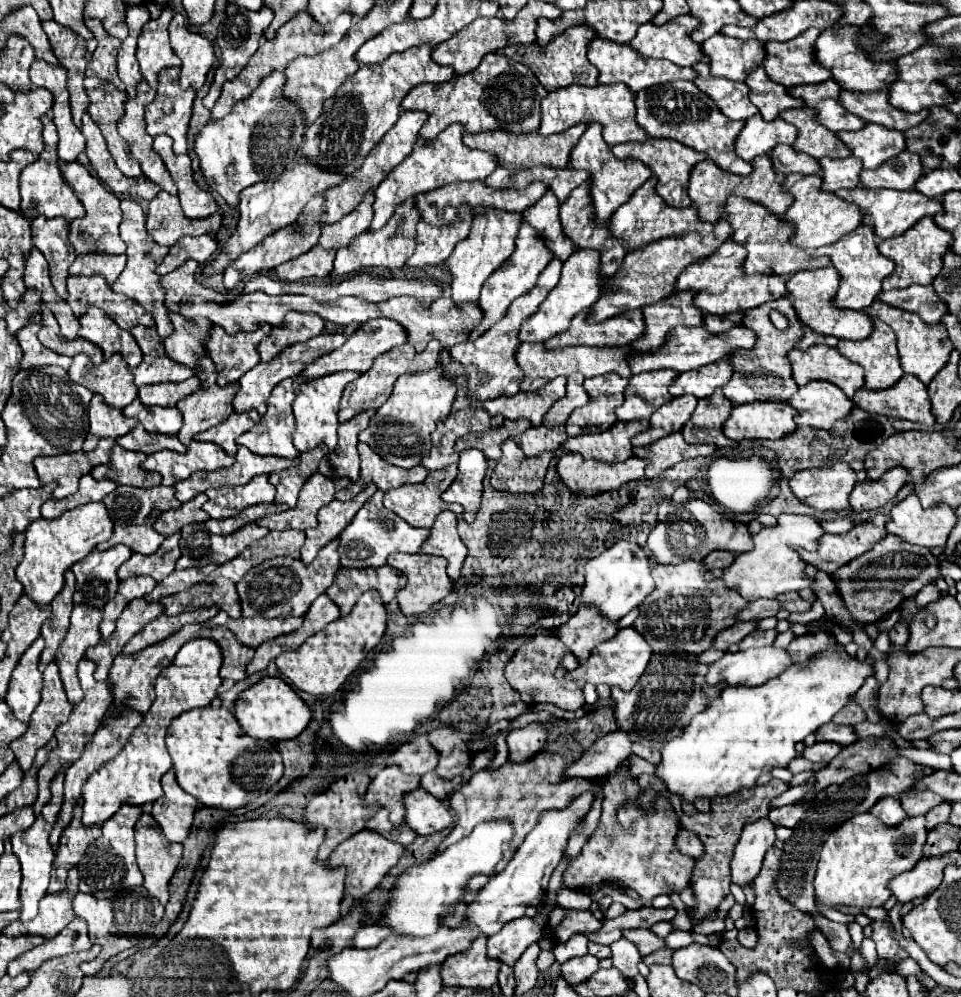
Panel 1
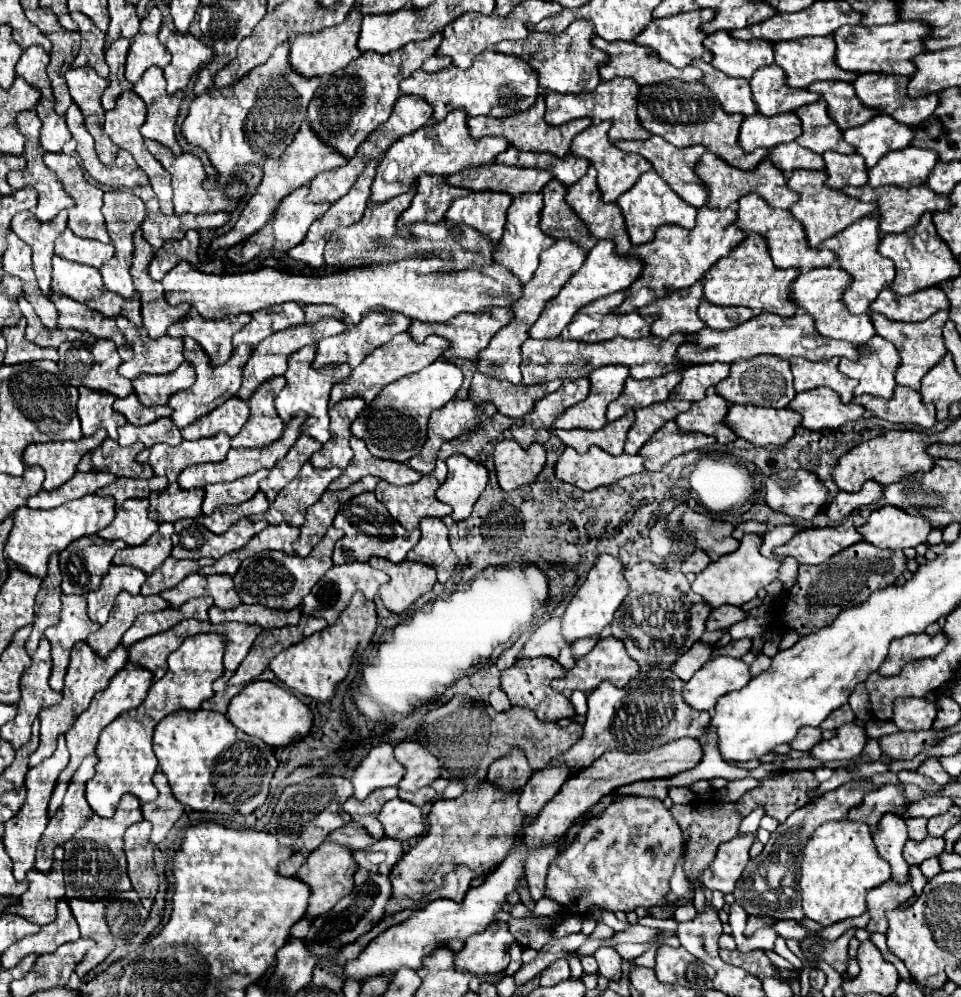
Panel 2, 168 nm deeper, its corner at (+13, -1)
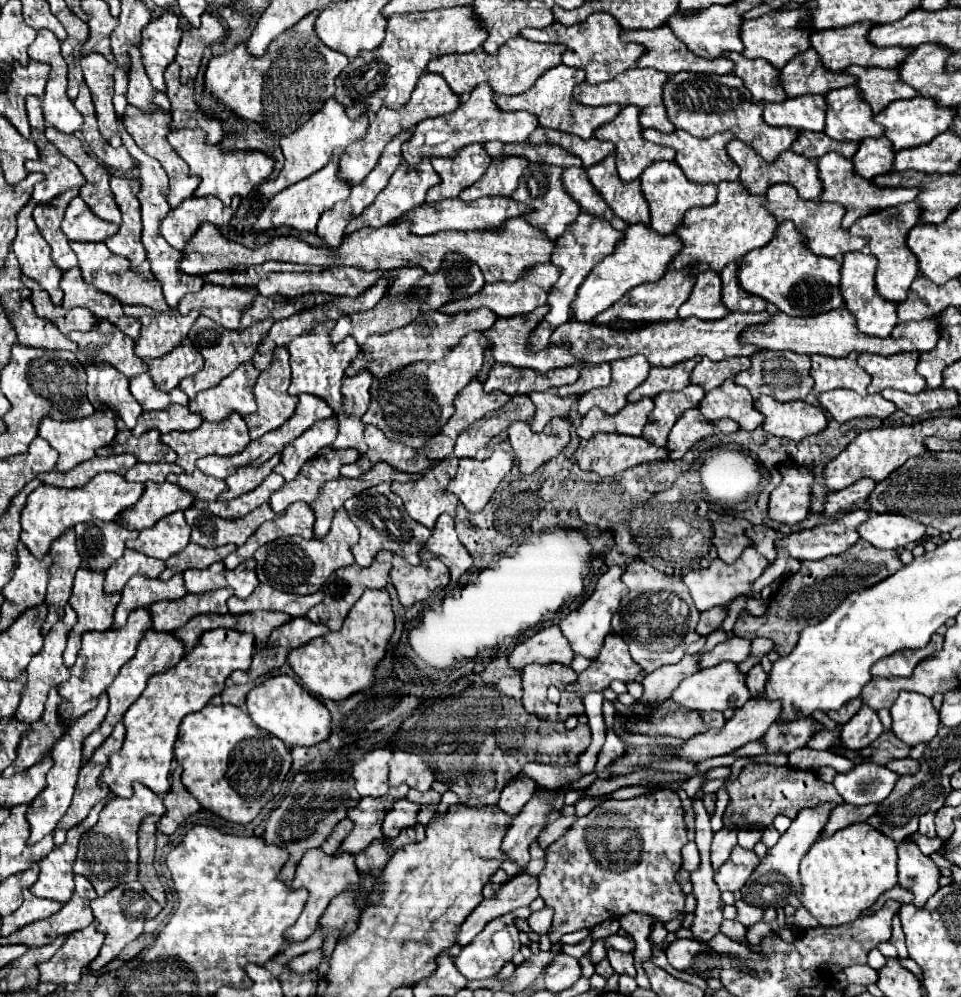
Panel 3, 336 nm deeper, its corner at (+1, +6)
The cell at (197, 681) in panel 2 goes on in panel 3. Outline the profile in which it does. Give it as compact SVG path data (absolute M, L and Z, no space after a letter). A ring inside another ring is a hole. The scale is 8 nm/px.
M212 629L200 637L198 645L180 659L180 663L166 673L148 679L148 687L138 697L138 701L124 713L122 721L126 727L126 739L118 753L110 757L106 771L100 775L100 783L110 789L116 797L132 797L132 783L142 783L158 795L170 789L170 763L174 757L174 741L178 735L178 725L184 715L200 711L210 703L214 695L224 691L226 677L232 671L250 667L254 655L252 633L240 633L232 629Z

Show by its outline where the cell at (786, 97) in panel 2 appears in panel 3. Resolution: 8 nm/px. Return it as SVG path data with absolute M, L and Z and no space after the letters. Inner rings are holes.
M814 49L798 53L784 69L780 69L780 85L788 99L800 95L824 95L832 89L854 85L854 77L844 73L828 73L820 65L820 57Z

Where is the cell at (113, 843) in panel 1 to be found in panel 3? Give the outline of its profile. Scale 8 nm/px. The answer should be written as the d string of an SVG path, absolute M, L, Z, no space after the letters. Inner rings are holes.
M136 783L134 795L130 799L112 799L108 805L100 811L98 823L84 833L78 845L78 857L74 863L74 873L86 877L96 893L102 897L108 893L108 889L114 889L122 883L132 883L138 879L138 843L136 843L136 831L142 823L142 819L150 813L164 813L162 799L152 793L146 785Z

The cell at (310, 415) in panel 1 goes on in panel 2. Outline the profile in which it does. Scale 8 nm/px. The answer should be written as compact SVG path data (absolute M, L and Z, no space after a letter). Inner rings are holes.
M304 346L298 352L290 354L288 358L288 370L286 370L286 386L282 392L276 396L276 410L282 416L284 424L288 424L288 418L296 416L298 412L306 412L308 420L304 422L302 434L314 436L318 442L328 442L330 430L328 430L328 400L330 400L330 390L336 382L344 380L350 376L352 368L348 364L340 366L326 366L326 368L312 368L316 354L316 346Z

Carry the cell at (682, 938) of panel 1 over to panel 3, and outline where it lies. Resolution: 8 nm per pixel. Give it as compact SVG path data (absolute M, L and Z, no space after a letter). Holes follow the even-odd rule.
M610 935L606 939L606 947L618 949L622 953L632 953L634 951L634 939L630 935Z

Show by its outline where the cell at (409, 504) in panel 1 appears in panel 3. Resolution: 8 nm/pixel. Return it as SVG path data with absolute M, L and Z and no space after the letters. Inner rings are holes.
M456 457L444 459L444 461L434 463L434 465L422 475L422 479L418 479L418 481L410 481L410 483L398 483L398 481L396 481L396 483L392 483L392 491L402 497L404 509L408 511L408 515L410 515L412 519L416 519L418 523L422 523L422 525L426 525L428 529L432 529L434 523L436 523L436 519L438 519L442 513L448 513L448 515L452 515L452 517L456 515L458 499L456 499L452 493L448 493L448 483L450 483L450 479L456 475L456 471L458 471L458 459L456 459Z

